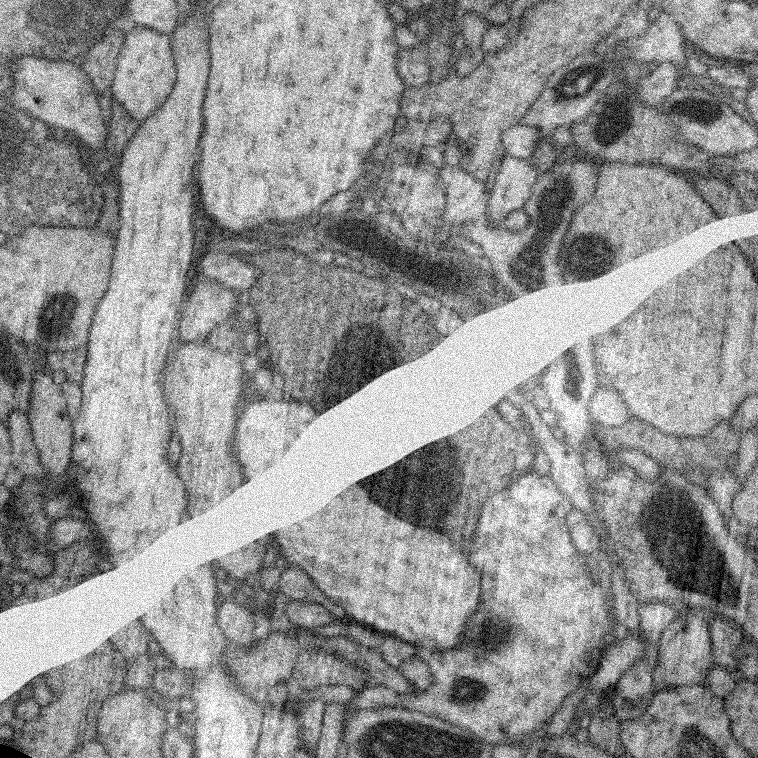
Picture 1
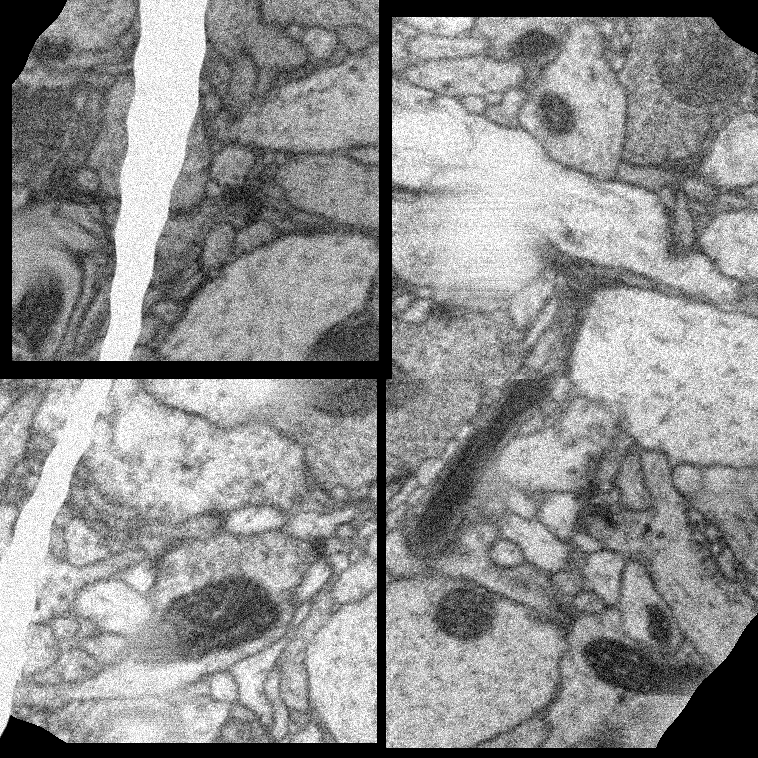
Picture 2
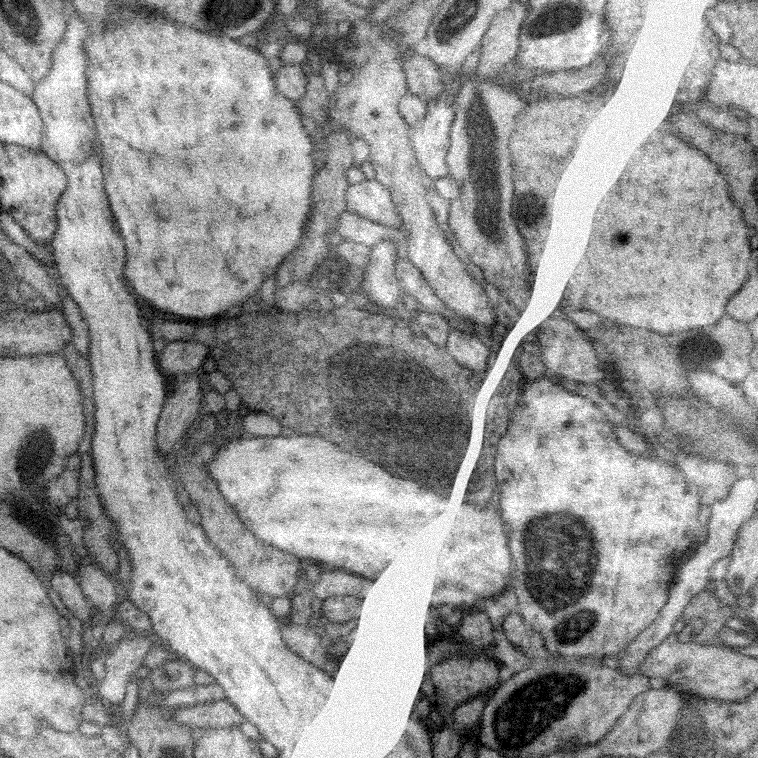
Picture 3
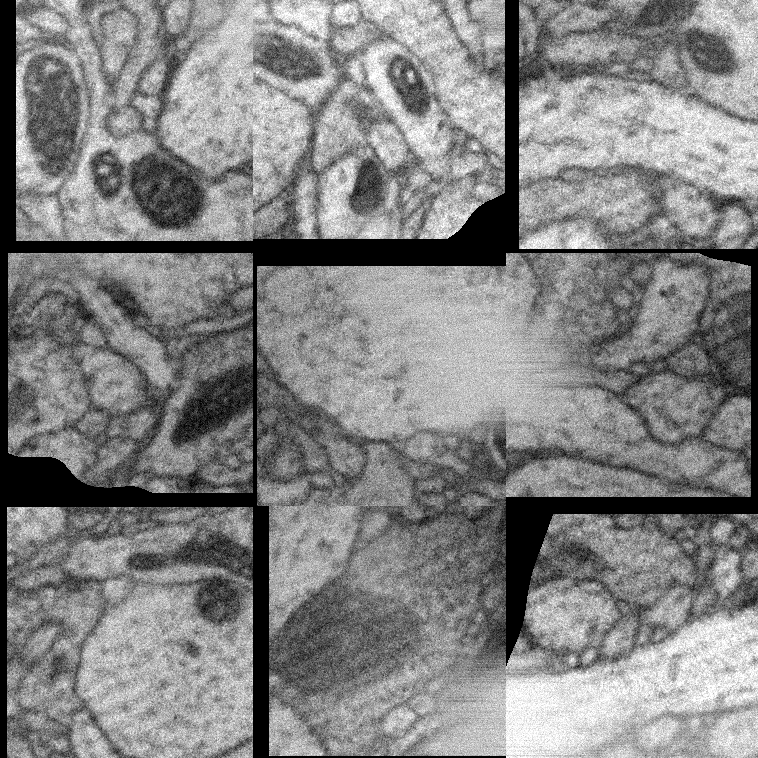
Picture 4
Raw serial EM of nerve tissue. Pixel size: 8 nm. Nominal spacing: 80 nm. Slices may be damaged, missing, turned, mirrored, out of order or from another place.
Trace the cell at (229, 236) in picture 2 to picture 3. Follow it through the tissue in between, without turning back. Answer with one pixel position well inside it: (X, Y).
(343, 608)

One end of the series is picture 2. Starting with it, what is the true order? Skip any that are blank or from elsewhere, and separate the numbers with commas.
2, 1, 4, 3

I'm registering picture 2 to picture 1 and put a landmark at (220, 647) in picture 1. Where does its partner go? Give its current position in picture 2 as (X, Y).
(205, 148)

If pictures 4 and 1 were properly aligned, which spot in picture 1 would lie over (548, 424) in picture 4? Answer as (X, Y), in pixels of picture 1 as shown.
(162, 198)

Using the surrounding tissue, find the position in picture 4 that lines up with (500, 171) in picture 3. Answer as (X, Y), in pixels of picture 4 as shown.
(254, 65)

